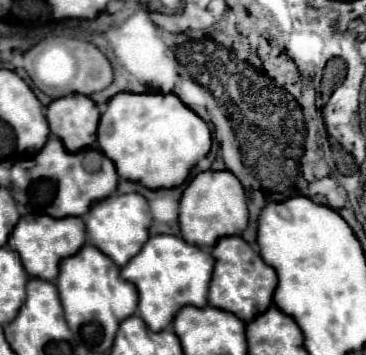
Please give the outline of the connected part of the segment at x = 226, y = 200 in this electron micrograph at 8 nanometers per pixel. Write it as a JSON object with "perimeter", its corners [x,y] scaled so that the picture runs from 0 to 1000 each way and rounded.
{"perimeter":[[[628,482],[541,487],[492,561],[492,651],[497,668],[536,696],[585,696],[617,662],[656,662],[678,639],[678,589],[661,515]]]}

